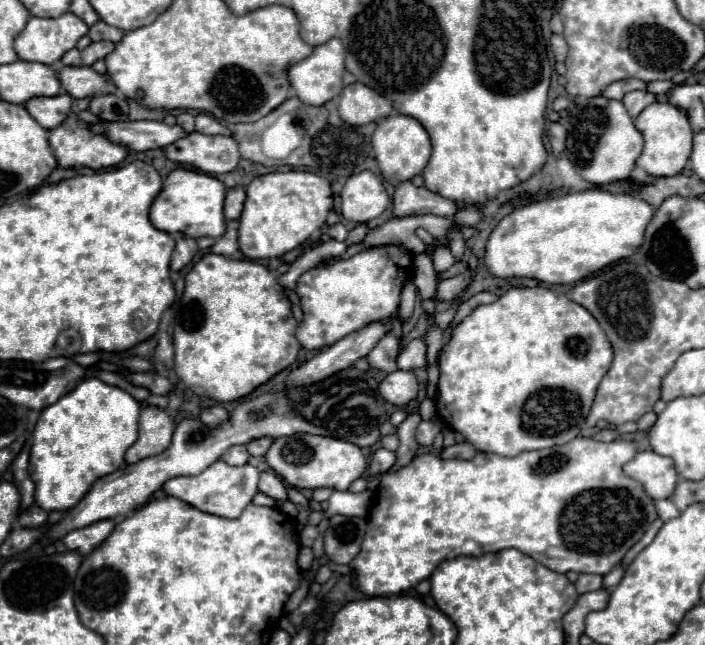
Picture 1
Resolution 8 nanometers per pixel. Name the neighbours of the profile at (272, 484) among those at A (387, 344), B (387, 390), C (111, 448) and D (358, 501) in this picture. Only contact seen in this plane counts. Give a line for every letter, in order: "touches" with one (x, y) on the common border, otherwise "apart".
A: apart
B: apart
C: apart
D: apart

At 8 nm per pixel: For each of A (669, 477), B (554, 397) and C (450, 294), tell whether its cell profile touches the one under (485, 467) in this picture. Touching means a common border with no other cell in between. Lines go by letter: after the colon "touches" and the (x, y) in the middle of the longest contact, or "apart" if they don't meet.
A: touches (635, 478)
B: touches (528, 450)
C: apart

